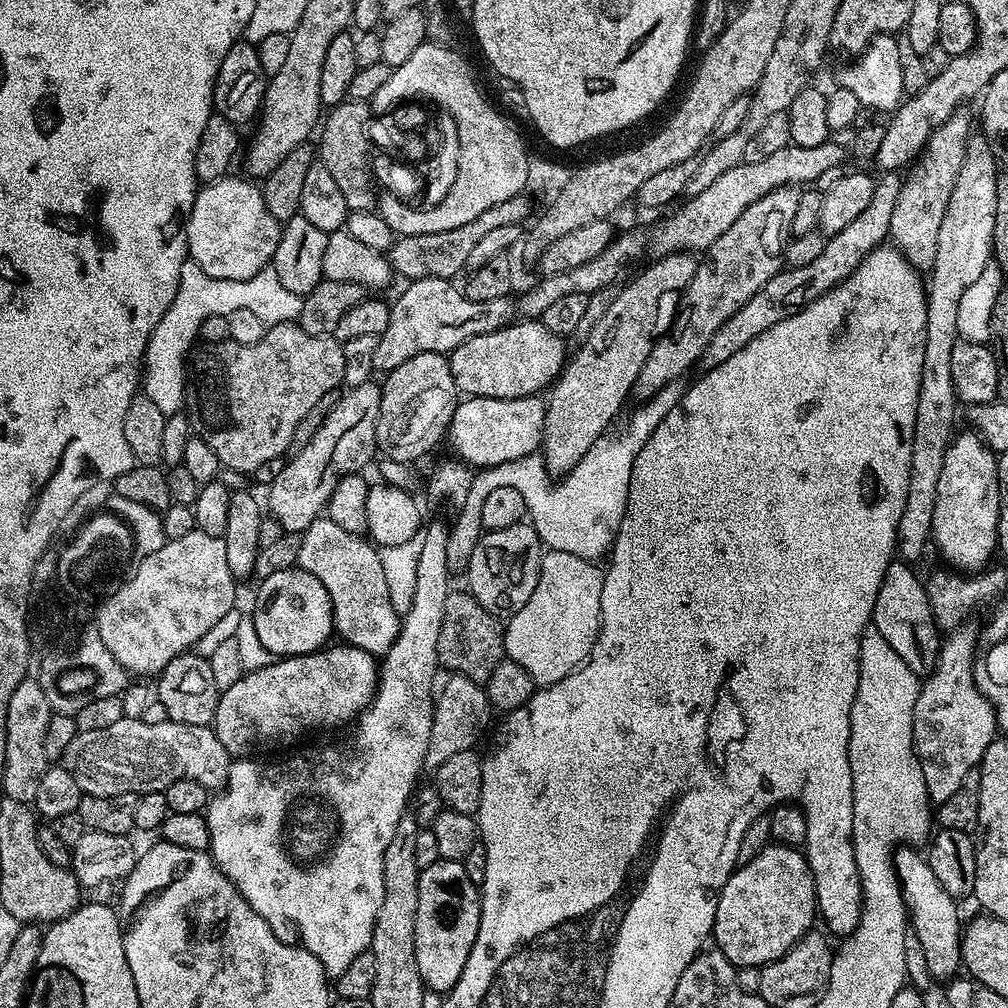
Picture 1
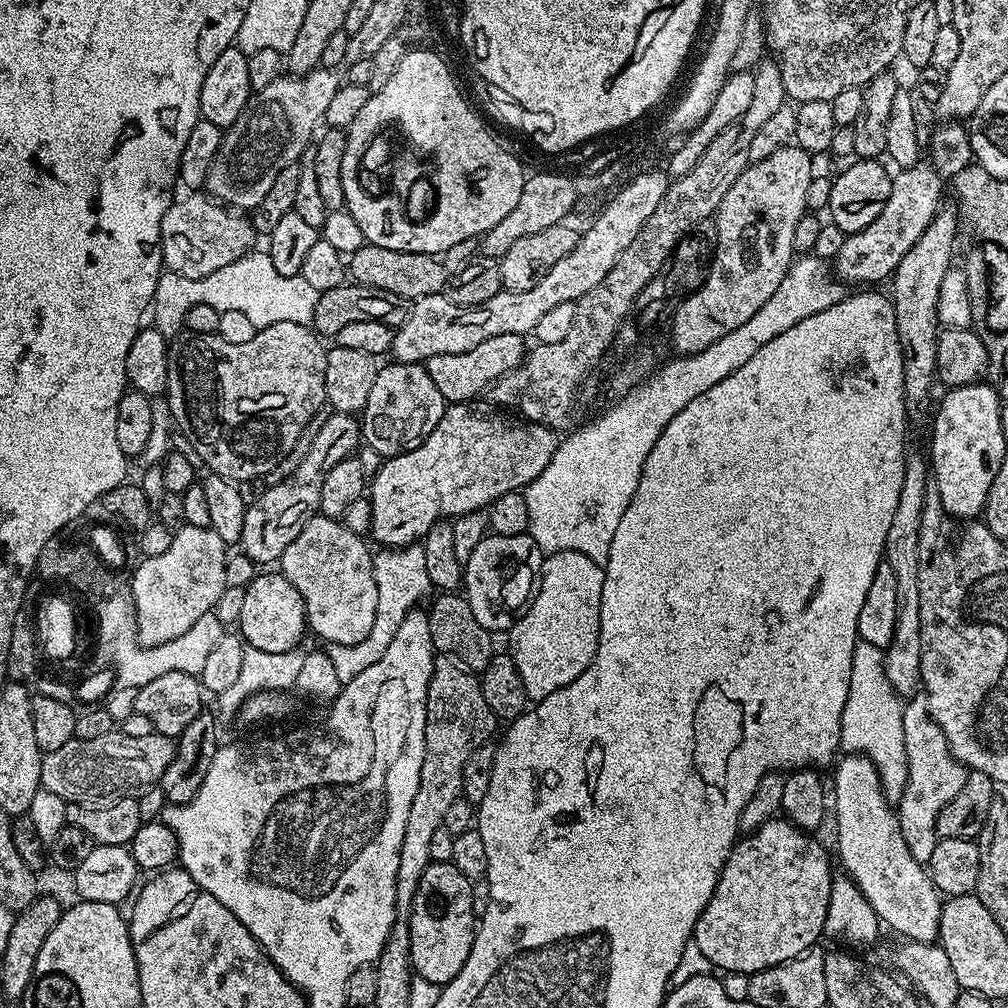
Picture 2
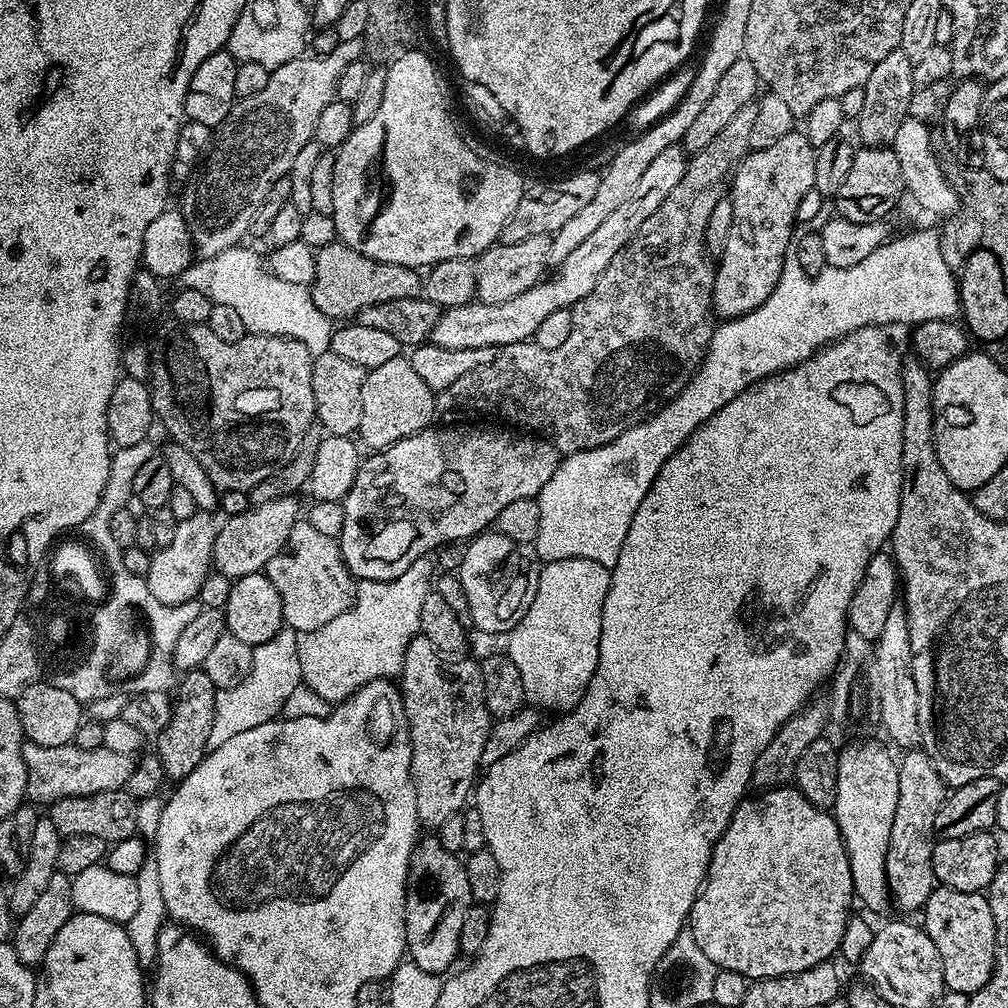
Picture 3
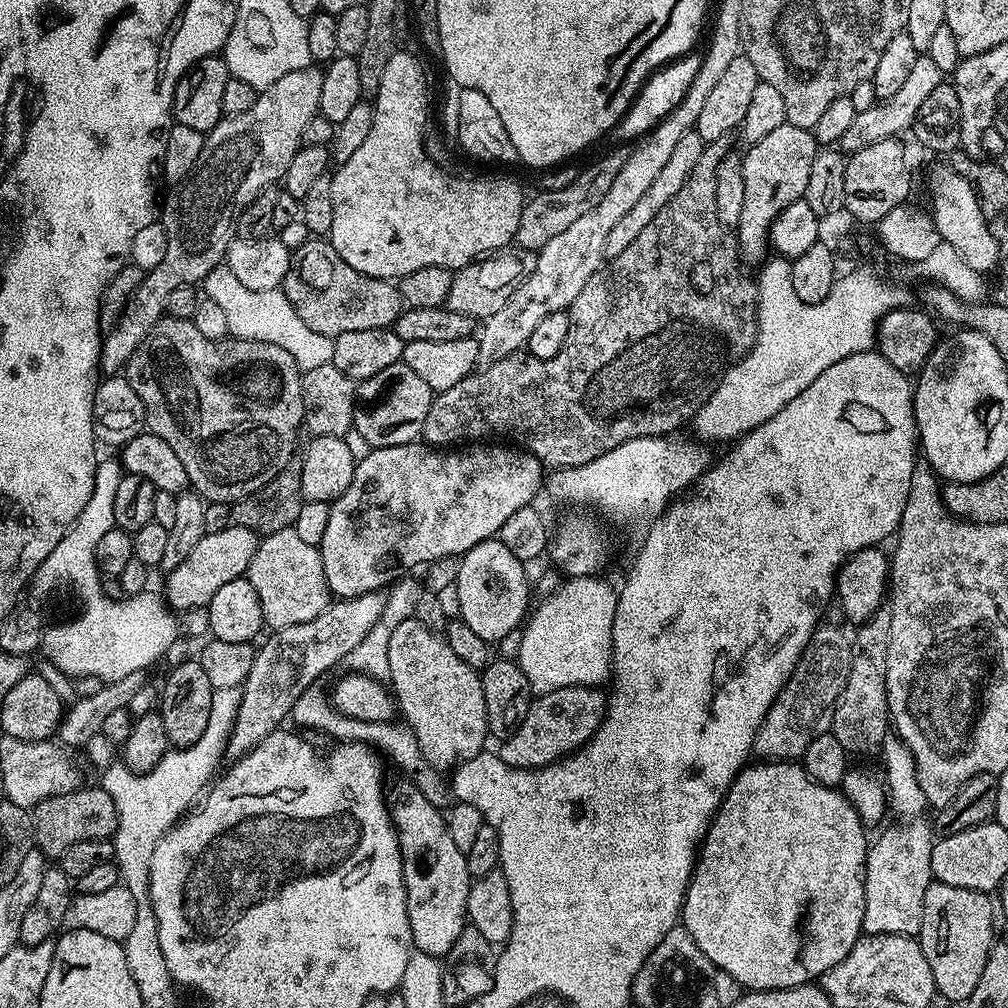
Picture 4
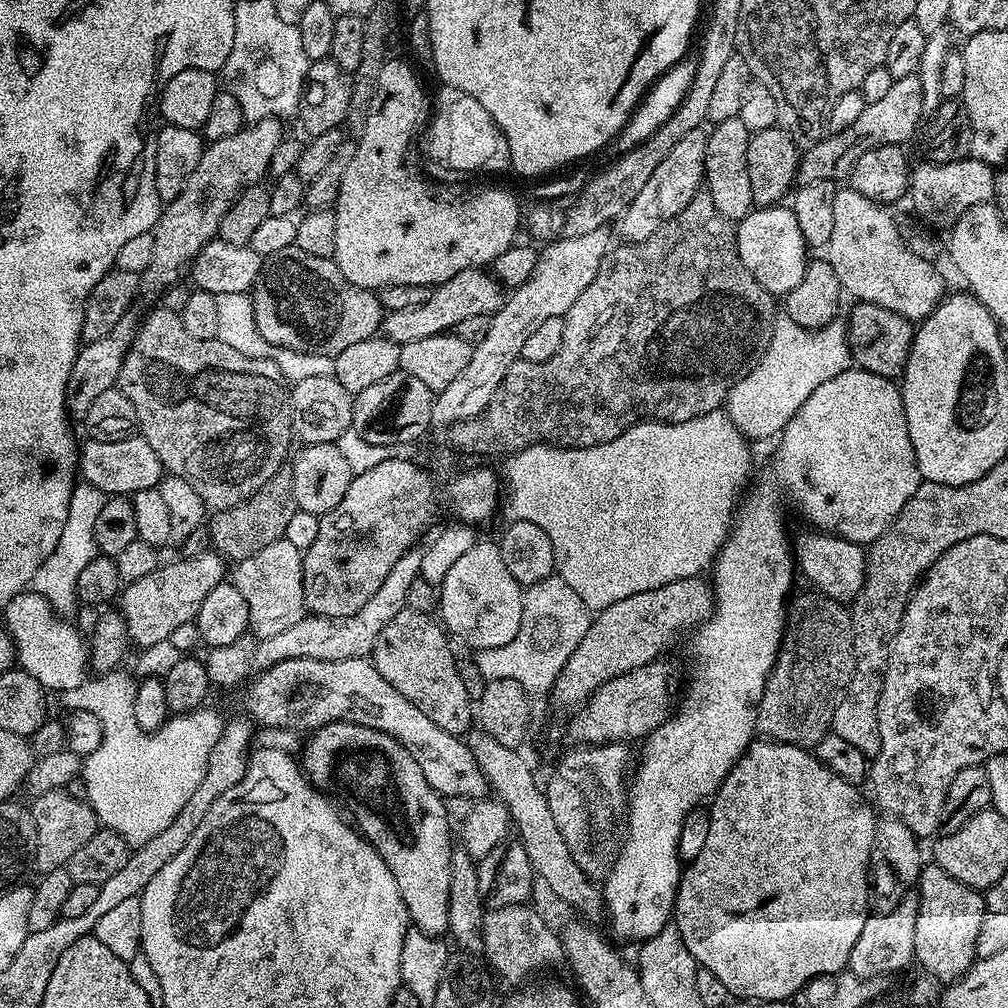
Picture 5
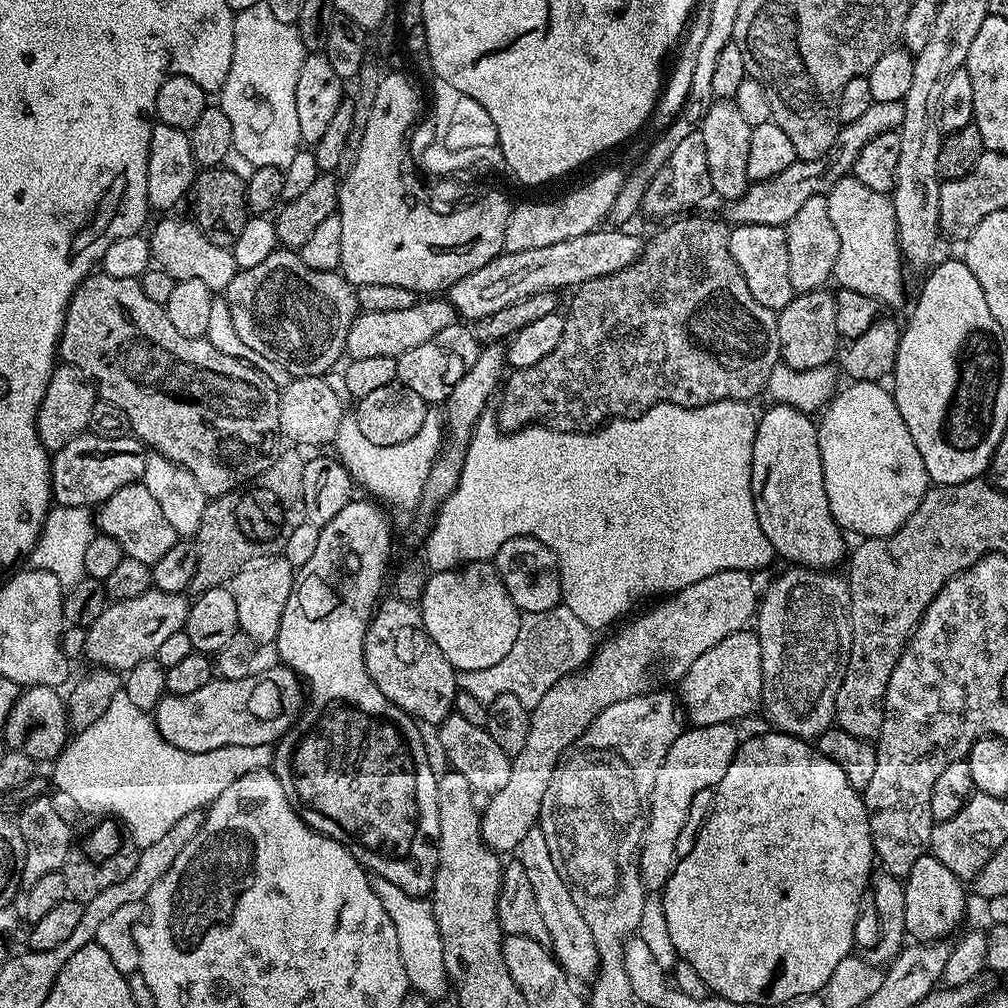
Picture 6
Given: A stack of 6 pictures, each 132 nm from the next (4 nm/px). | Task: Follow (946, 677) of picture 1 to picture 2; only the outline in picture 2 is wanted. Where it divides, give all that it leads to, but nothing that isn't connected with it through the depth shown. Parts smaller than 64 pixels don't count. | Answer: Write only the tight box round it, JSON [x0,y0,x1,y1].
[898,694,969,865]

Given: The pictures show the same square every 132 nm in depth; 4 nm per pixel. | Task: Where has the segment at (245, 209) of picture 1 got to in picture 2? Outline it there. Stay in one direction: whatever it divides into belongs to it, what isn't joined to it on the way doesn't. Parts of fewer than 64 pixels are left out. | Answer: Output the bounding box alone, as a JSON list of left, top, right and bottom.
[158,194,254,278]

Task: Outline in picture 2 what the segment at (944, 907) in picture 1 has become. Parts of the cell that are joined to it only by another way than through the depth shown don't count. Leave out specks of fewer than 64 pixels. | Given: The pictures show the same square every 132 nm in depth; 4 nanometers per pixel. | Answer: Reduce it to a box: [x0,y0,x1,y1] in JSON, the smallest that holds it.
[830,754,942,944]

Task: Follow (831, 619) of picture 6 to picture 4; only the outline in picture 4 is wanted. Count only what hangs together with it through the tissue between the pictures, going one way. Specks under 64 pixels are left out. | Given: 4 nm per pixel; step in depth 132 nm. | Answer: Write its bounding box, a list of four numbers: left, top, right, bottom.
[752,623,852,761]

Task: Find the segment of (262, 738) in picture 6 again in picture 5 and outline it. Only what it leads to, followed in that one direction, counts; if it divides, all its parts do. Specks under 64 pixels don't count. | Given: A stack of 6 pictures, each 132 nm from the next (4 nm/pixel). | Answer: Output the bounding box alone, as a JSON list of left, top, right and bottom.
[246,656,489,798]

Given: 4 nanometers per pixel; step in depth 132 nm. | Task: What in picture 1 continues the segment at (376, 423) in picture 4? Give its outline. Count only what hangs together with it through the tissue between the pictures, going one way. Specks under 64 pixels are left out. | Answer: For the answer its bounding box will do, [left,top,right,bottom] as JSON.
[376,352,458,464]

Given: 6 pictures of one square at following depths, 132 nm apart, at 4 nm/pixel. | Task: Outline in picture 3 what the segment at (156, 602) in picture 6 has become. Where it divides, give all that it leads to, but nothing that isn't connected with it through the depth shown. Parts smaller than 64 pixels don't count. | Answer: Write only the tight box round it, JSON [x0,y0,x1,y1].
[212,495,301,578]

